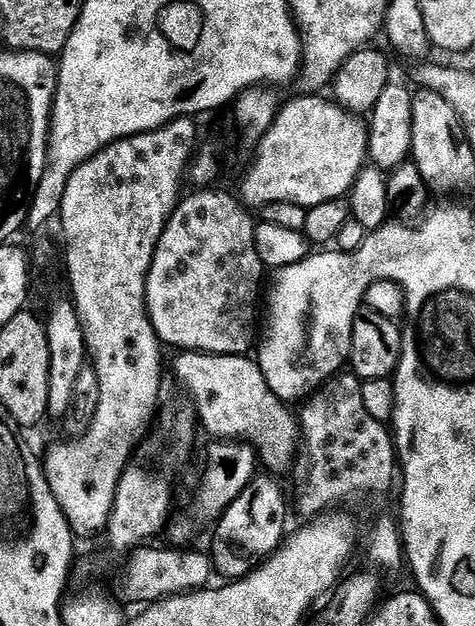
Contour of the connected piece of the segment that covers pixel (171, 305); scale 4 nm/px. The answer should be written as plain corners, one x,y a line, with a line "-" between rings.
197,189
192,193
194,195
186,194
184,198
178,202
177,206
173,208
173,214
169,216
169,224
165,227
165,232
161,235
161,240
157,242
157,248
155,249
155,253
153,254
153,264
151,265
151,269
149,270
149,276
145,278
145,308
149,311
149,320
151,321
151,325
155,329
155,333
157,334
157,338
161,340
162,344
168,345
169,343
173,347
177,347
176,349
180,349
181,351
203,351
207,355
243,355
248,356
250,354
251,348
254,346
253,343
253,334
257,331
257,302
262,302
263,299
263,283
261,287
261,274
263,274
263,268
261,266
261,258
259,257
259,253
255,249
255,233
257,232
257,228
255,226
255,219
252,219
250,212
247,210
244,203
241,202
240,198
236,194
228,195
225,191
213,191
214,189

